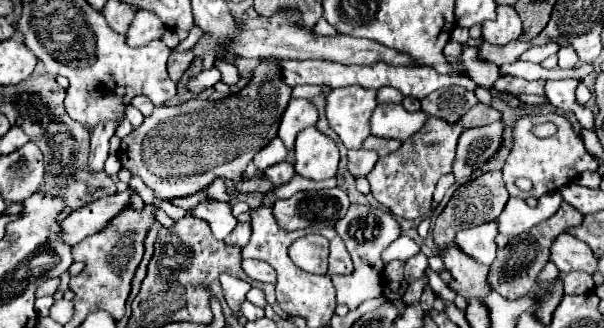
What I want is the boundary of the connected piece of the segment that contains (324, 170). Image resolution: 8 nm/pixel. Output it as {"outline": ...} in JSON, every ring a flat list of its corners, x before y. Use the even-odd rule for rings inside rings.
{"outline":[[316,126,304,128,294,144,294,168,300,176,310,180,326,180,336,176,338,146,332,138,322,134]]}

